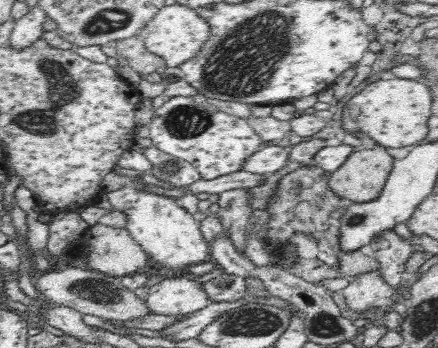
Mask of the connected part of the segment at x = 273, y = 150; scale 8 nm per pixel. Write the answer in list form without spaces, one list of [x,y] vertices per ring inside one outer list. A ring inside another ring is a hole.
[[[278,145],[262,146],[243,162],[243,169],[253,174],[268,175],[287,166],[289,148]]]

